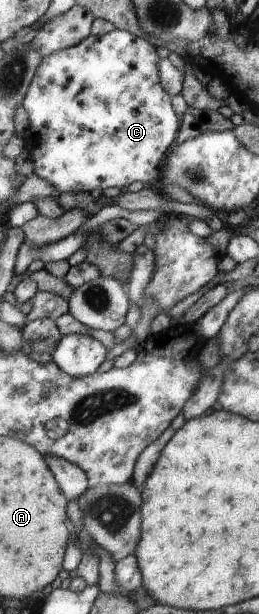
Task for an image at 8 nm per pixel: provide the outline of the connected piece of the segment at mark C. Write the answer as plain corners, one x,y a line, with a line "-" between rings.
118,28
101,36
90,34
74,47
55,51
52,55
43,57
43,61
31,81
30,91
27,92
27,97
24,100
24,109
28,112
30,121
29,128
24,136
26,138
26,149
29,151
29,159
34,166
33,174
46,179
50,185
56,187
59,193
70,191
74,191
74,193
78,193
78,191
91,192
96,187
100,187
100,189
118,187
120,189
124,185
128,186
130,183
134,183
134,181
154,183
160,177
160,169
164,165
166,151
174,143
178,127
180,127
178,115
176,115
176,111
172,107
172,101
170,101
172,97
160,83
158,71
160,60
156,52
156,46
148,38
136,37
136,34

